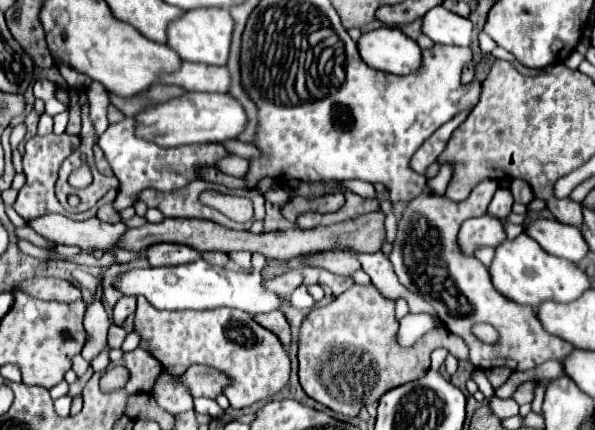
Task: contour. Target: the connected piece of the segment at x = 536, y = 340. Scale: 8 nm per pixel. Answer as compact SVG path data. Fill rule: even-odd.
M485 178L473 188L469 198L463 202L451 202L445 196L417 196L407 204L399 220L399 232L389 260L395 268L395 274L399 276L399 282L407 290L423 294L423 298L435 308L441 324L469 344L471 364L475 368L489 370L505 366L513 372L525 372L541 366L547 360L567 358L575 346L557 338L555 334L549 334L541 326L541 320L537 318L531 306L519 306L499 294L491 284L487 268L477 258L467 258L459 252L459 226L469 218L483 216L495 190L497 182ZM479 322L487 322L499 330L501 340L497 346L487 346L477 340L471 330Z

